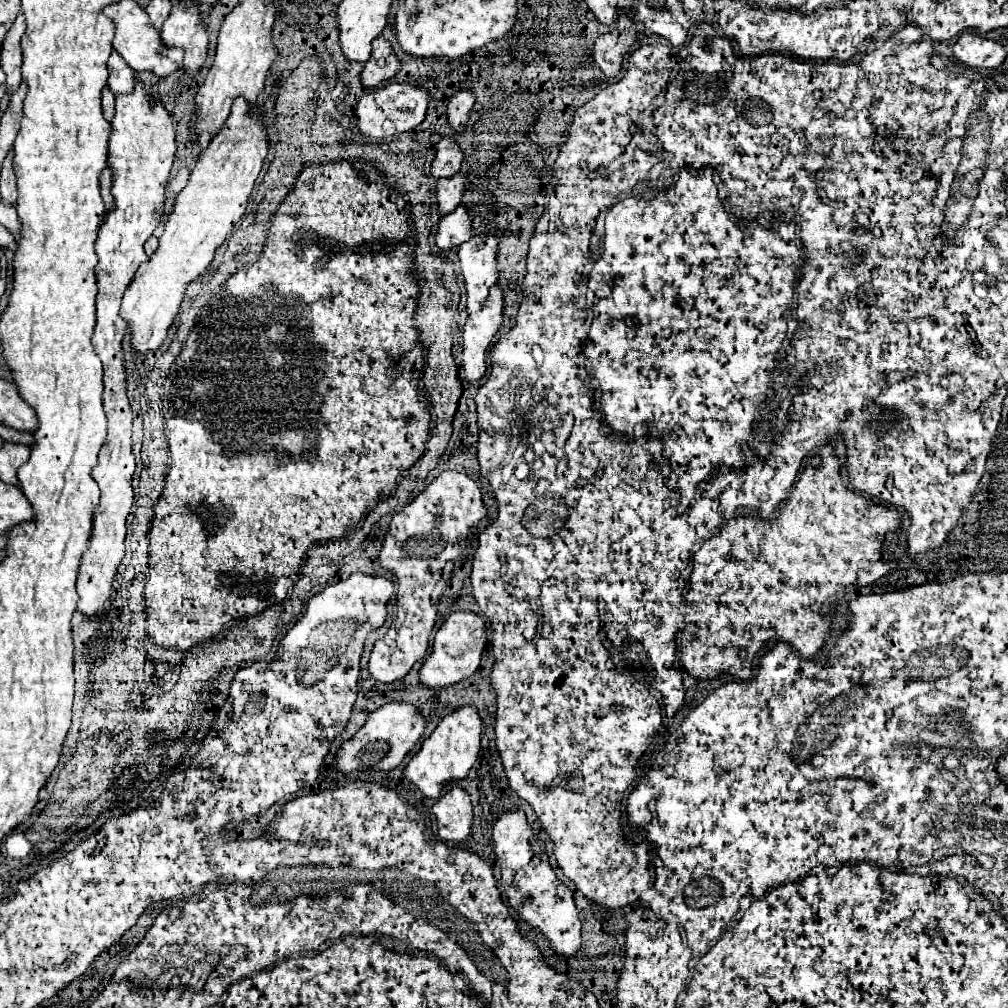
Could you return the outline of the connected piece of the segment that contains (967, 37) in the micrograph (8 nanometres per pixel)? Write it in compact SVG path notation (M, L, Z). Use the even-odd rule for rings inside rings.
M963 33L957 39L953 45L953 55L967 67L993 69L1005 61L1005 49L997 41L989 41L971 33Z

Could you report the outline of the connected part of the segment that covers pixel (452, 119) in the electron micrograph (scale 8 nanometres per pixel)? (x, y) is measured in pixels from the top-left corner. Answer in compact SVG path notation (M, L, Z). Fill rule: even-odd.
M459 91L451 97L447 105L447 121L453 131L463 133L463 127L467 123L469 109L473 107L473 103L475 103L475 95L471 91Z

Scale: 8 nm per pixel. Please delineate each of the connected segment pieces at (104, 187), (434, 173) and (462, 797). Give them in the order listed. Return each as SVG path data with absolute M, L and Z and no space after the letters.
M105 169L103 177L101 177L101 193L103 193L105 207L109 209L111 207L111 171L109 169Z
M441 139L437 143L435 159L431 165L431 177L433 179L443 179L443 177L453 177L463 161L463 153L457 147L453 139Z
M455 785L433 805L437 817L437 837L445 843L461 843L471 835L473 811L469 795Z

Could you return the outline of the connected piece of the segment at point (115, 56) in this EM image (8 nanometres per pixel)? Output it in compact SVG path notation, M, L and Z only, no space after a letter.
M111 53L109 61L109 89L113 91L115 97L119 97L121 93L131 93L135 89L135 77L133 77L133 69L119 57L119 53Z

